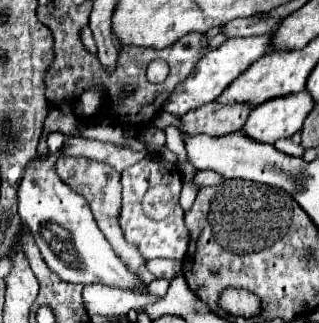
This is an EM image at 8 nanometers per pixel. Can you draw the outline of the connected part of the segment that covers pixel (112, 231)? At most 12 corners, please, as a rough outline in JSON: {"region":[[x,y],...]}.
{"region":[[86,157],[56,173],[88,201],[100,231],[144,283],[154,281],[122,235],[120,173]]}

